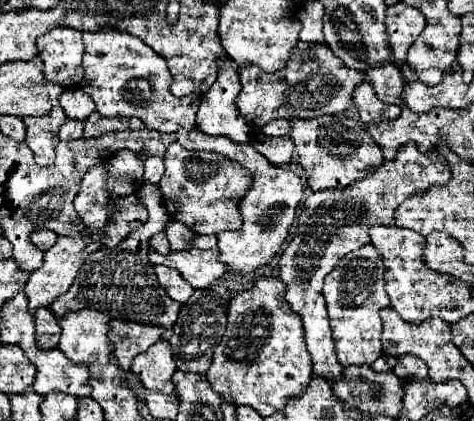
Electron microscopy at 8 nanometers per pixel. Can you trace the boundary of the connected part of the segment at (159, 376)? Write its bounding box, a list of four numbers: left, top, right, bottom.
[131,339,175,393]

